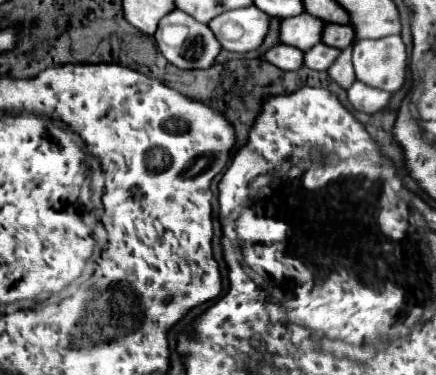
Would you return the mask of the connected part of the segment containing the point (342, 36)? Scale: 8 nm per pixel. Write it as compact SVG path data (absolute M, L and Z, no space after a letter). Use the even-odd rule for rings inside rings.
M326 23L324 31L322 31L322 43L326 43L328 47L336 47L336 49L346 49L352 41L352 29L350 25L334 25L334 23Z

